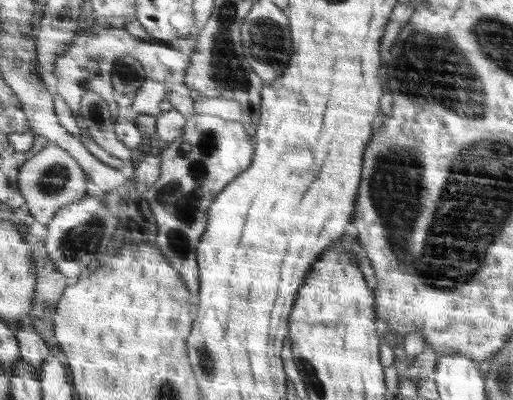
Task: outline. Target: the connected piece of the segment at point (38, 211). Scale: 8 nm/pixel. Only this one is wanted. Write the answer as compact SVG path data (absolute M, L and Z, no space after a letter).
M50 142L41 153L22 167L20 185L31 214L47 227L61 209L79 203L88 196L89 178L90 175L68 149Z

